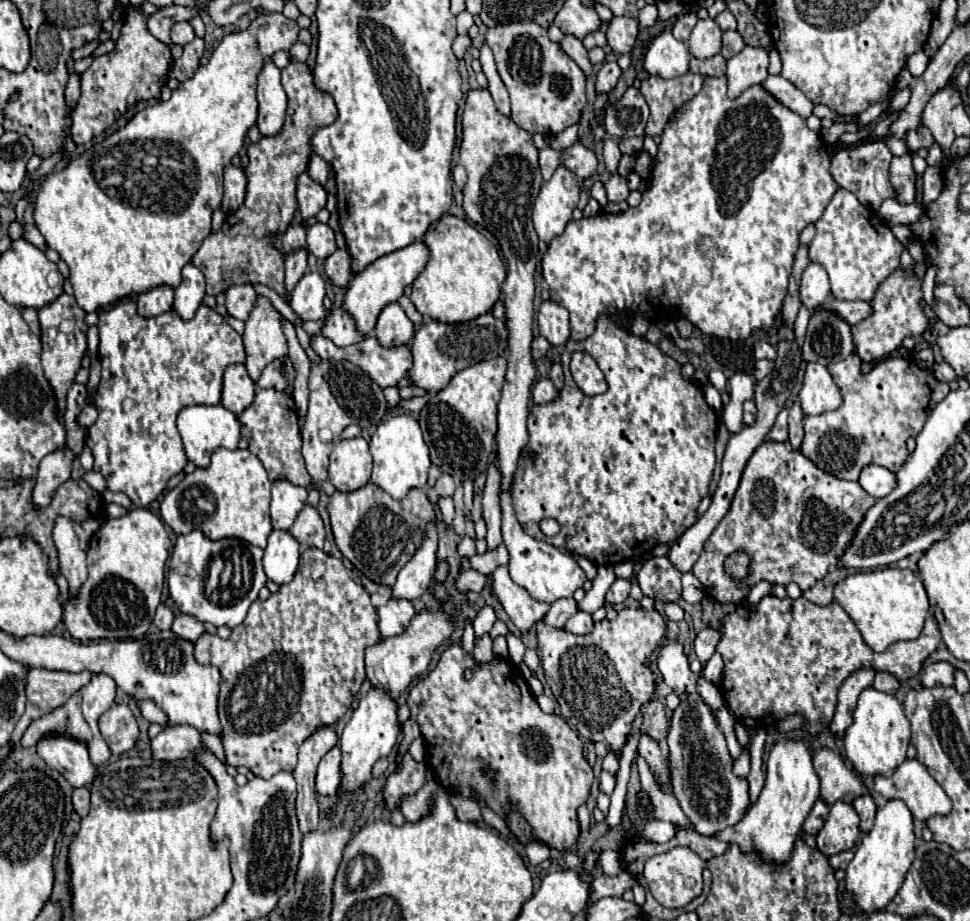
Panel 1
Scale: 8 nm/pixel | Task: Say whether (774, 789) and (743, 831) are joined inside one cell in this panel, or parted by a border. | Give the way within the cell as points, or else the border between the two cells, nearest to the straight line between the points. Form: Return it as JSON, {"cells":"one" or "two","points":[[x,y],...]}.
{"cells":"one","points":[[763,811]]}

